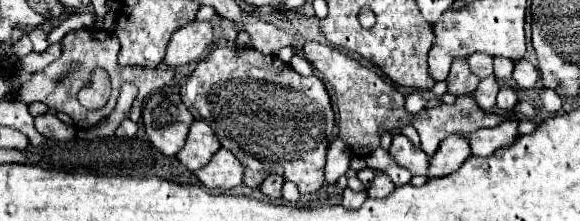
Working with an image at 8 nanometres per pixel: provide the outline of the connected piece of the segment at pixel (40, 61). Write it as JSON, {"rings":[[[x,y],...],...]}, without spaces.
{"rings":[[[53,43],[43,53],[31,51],[29,55],[25,55],[21,59],[21,65],[23,65],[23,69],[27,73],[37,73],[37,71],[43,71],[43,67],[47,67],[49,63],[53,63],[55,59],[59,59],[59,55],[61,55],[61,43]]]}

